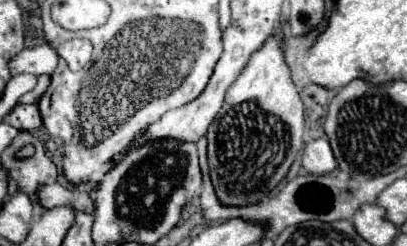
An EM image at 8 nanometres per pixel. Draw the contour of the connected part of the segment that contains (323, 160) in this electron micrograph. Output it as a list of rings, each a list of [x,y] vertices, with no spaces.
[[[325,137],[309,141],[303,149],[303,167],[313,175],[327,175],[337,169],[337,161],[333,157],[331,145]]]

